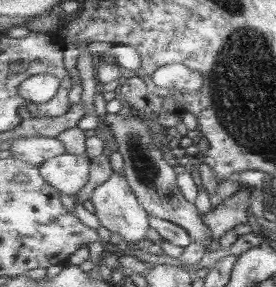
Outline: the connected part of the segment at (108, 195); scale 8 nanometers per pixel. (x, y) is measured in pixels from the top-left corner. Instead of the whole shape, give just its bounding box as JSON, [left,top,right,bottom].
[92,172,151,246]

